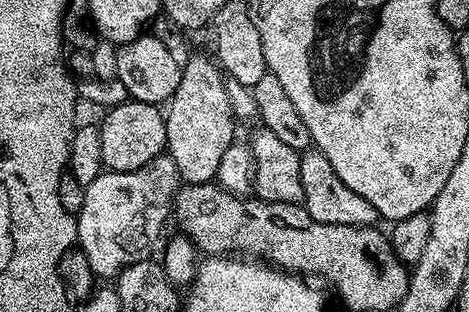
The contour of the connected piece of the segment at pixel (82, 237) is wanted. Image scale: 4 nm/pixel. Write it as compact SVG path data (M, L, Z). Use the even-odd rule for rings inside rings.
M167 154L156 156L137 171L110 172L103 170L99 178L86 185L83 206L75 216L77 244L86 256L96 277L115 278L123 269L148 259L163 226L169 220L173 198L181 186L181 179L174 160Z

